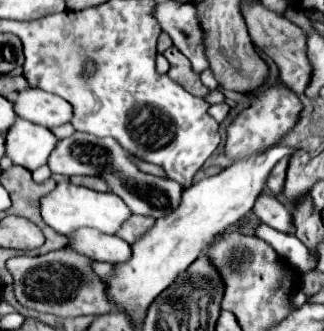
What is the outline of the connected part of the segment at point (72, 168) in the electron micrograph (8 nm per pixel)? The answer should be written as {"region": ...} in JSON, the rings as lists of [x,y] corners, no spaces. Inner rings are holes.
{"region":[[[75,132],[71,138],[59,140],[59,146],[53,150],[49,158],[49,168],[53,174],[63,174],[63,176],[99,176],[107,182],[109,190],[131,208],[133,214],[141,216],[153,216],[153,218],[163,218],[173,210],[173,206],[179,206],[183,186],[171,178],[161,178],[161,176],[151,176],[147,172],[141,172],[137,164],[131,160],[131,154],[127,154],[119,142],[113,138],[97,138],[91,134]],[[89,144],[85,150],[83,146]]]}

